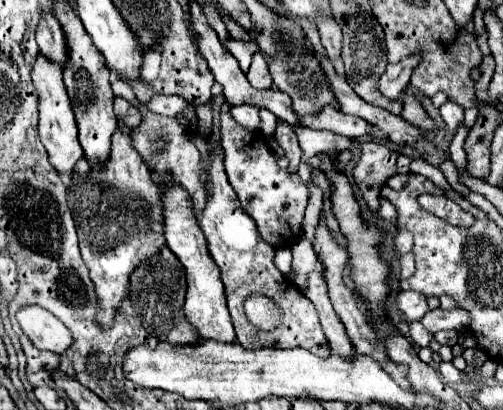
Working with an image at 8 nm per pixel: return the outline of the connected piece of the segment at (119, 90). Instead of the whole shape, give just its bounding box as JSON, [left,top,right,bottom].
[111,79,139,108]

